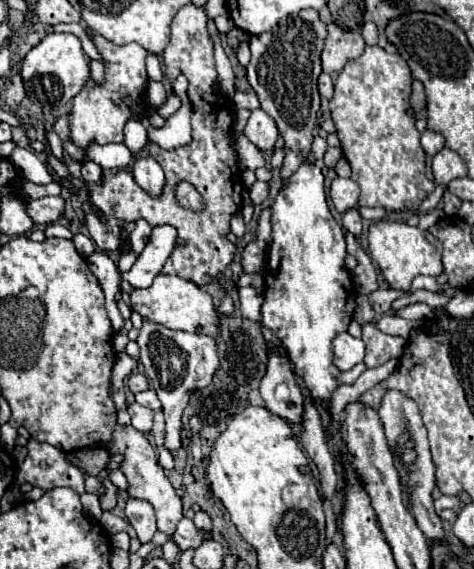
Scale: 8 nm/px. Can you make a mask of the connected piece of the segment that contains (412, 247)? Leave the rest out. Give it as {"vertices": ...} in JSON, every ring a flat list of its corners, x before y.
{"vertices":[[385,220,385,222,373,224,369,228,369,252,371,252,371,258,379,264,383,278,395,290,409,290,413,278,419,274,439,276,443,272,443,264,441,264,443,246,441,246,441,242,431,232,421,230,421,228,413,228,405,222]]}

